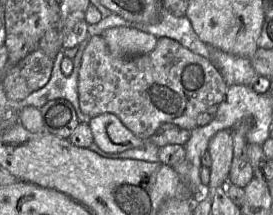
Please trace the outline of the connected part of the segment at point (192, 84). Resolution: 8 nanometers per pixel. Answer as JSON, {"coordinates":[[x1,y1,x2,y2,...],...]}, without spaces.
{"coordinates":[[92,36,83,51,78,74,81,111,91,118,113,113,143,140,163,123,193,130,202,112,224,100,227,87,222,74,209,59,168,37,158,38,153,50,146,54,122,58,111,54,101,36]]}

